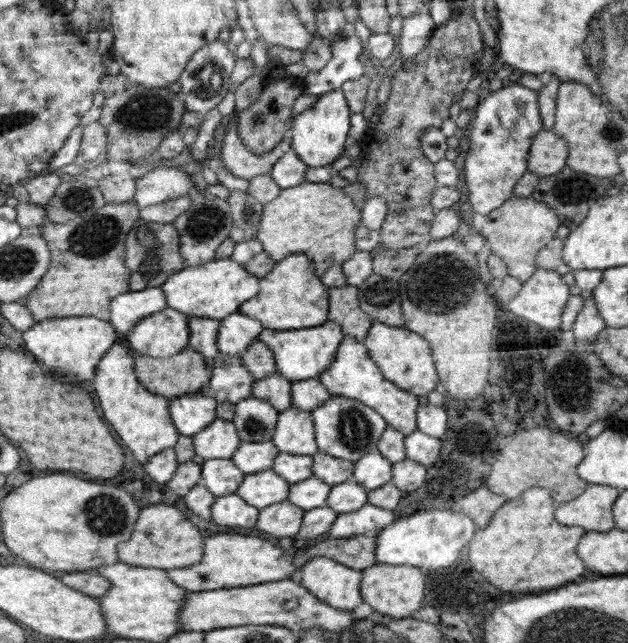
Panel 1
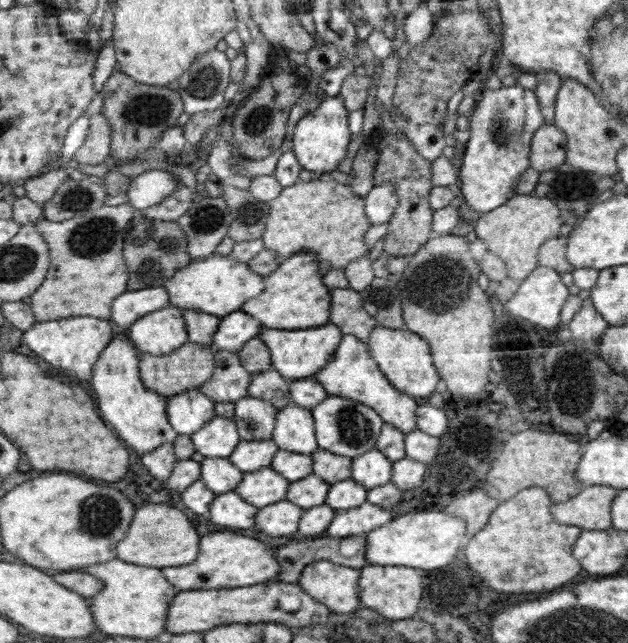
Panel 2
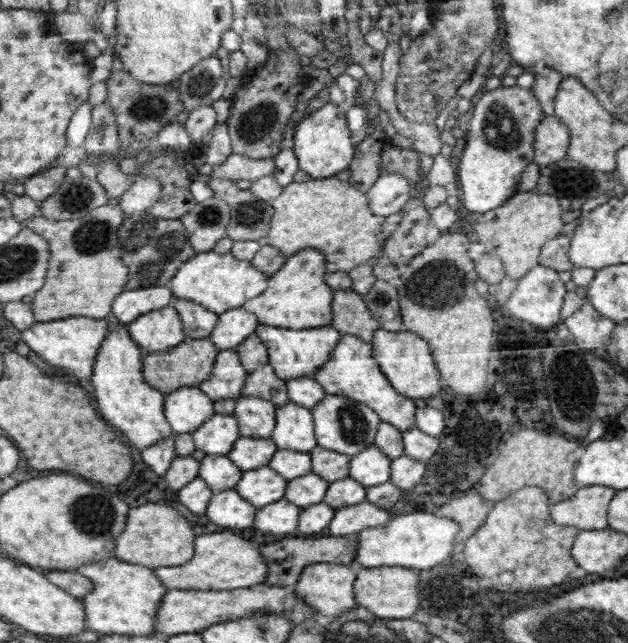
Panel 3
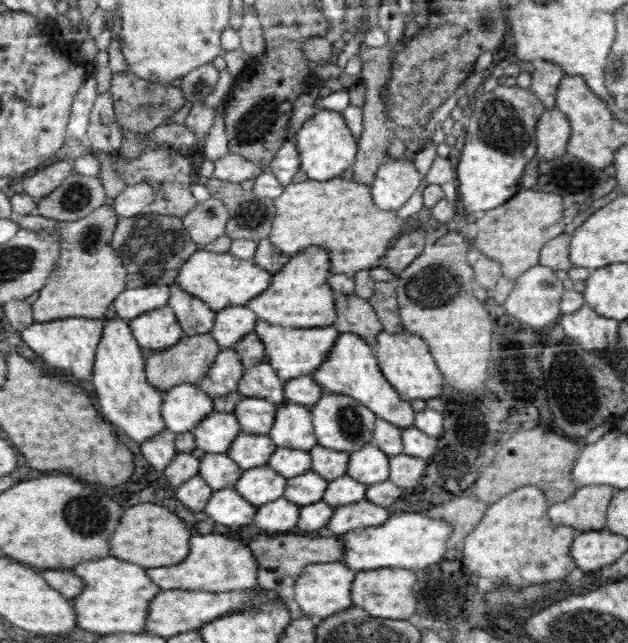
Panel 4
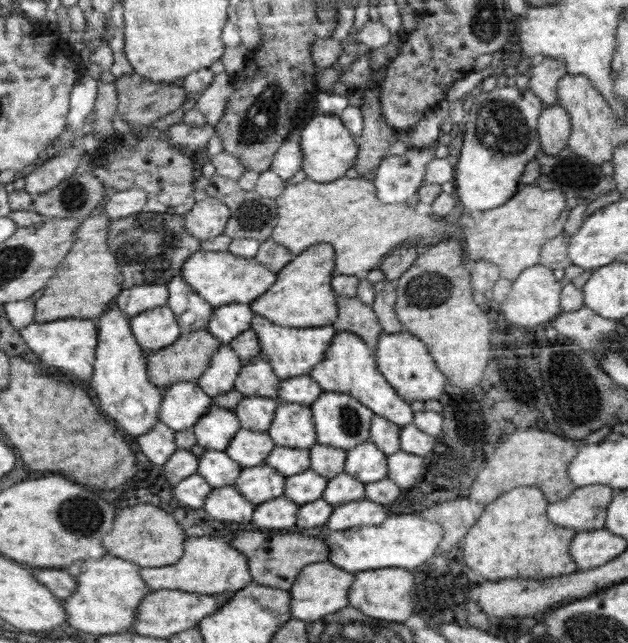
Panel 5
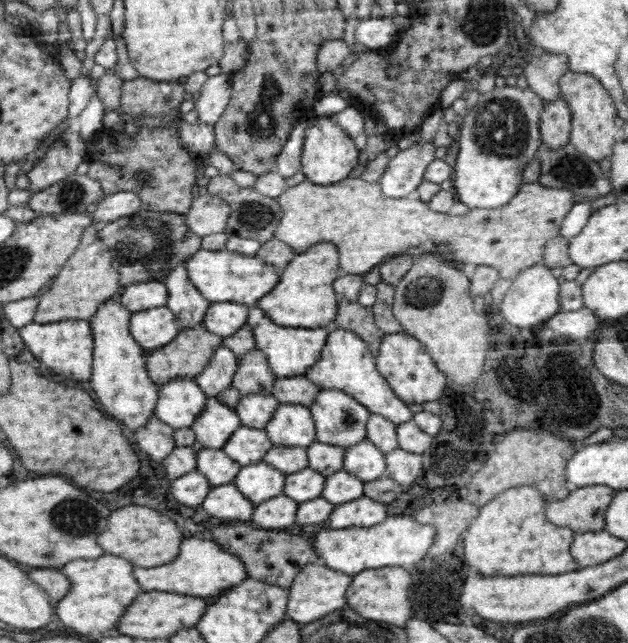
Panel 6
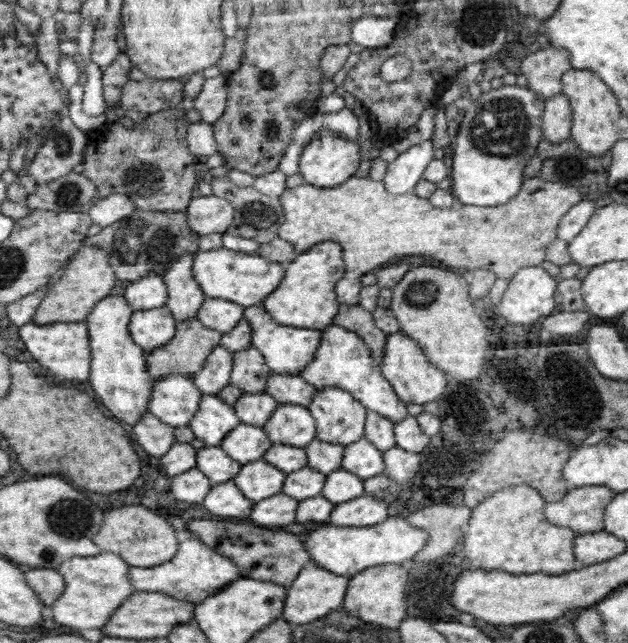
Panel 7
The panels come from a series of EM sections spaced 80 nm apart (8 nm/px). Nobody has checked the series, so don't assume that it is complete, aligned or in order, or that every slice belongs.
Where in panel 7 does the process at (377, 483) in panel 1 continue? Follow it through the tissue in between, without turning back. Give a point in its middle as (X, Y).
(364, 459)

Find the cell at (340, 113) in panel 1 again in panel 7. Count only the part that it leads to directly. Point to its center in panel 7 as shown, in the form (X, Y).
(328, 161)

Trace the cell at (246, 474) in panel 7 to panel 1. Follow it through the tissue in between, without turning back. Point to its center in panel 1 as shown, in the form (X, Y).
(262, 489)

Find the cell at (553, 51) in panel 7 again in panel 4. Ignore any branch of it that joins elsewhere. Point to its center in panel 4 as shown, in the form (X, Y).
(544, 82)

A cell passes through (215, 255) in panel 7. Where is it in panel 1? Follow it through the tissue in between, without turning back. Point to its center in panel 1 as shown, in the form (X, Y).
(214, 291)

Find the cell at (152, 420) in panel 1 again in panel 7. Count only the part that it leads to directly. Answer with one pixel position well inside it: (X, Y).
(119, 376)

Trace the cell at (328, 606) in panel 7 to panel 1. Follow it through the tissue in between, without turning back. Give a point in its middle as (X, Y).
(336, 585)

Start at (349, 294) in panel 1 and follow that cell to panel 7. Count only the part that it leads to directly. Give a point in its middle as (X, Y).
(357, 319)

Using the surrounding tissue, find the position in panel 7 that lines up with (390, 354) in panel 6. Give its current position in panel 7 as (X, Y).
(390, 354)

